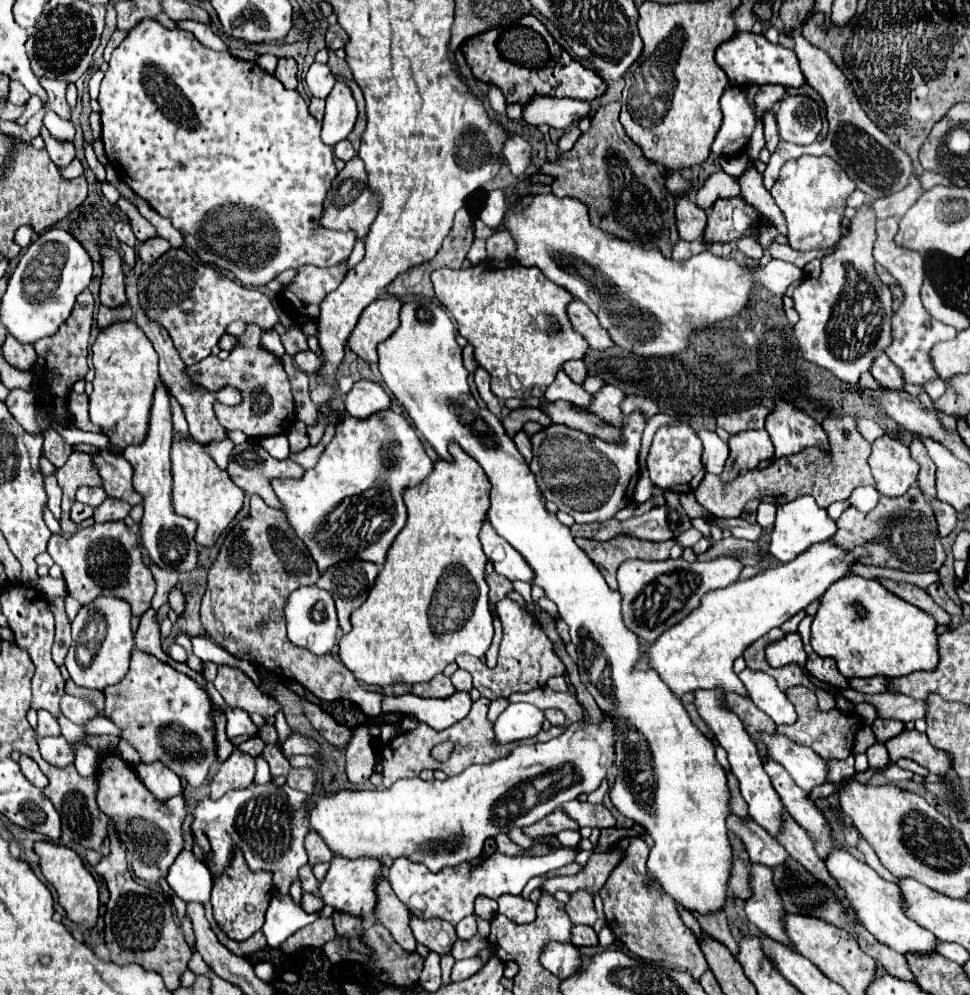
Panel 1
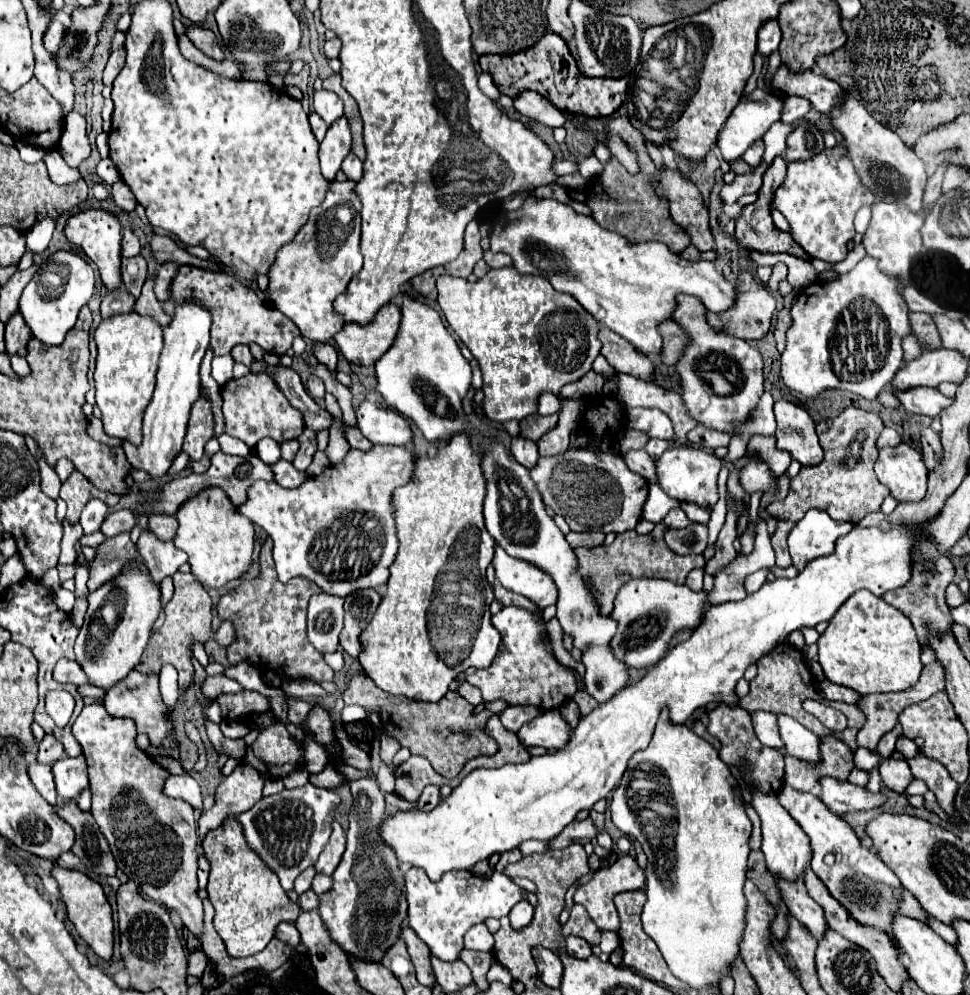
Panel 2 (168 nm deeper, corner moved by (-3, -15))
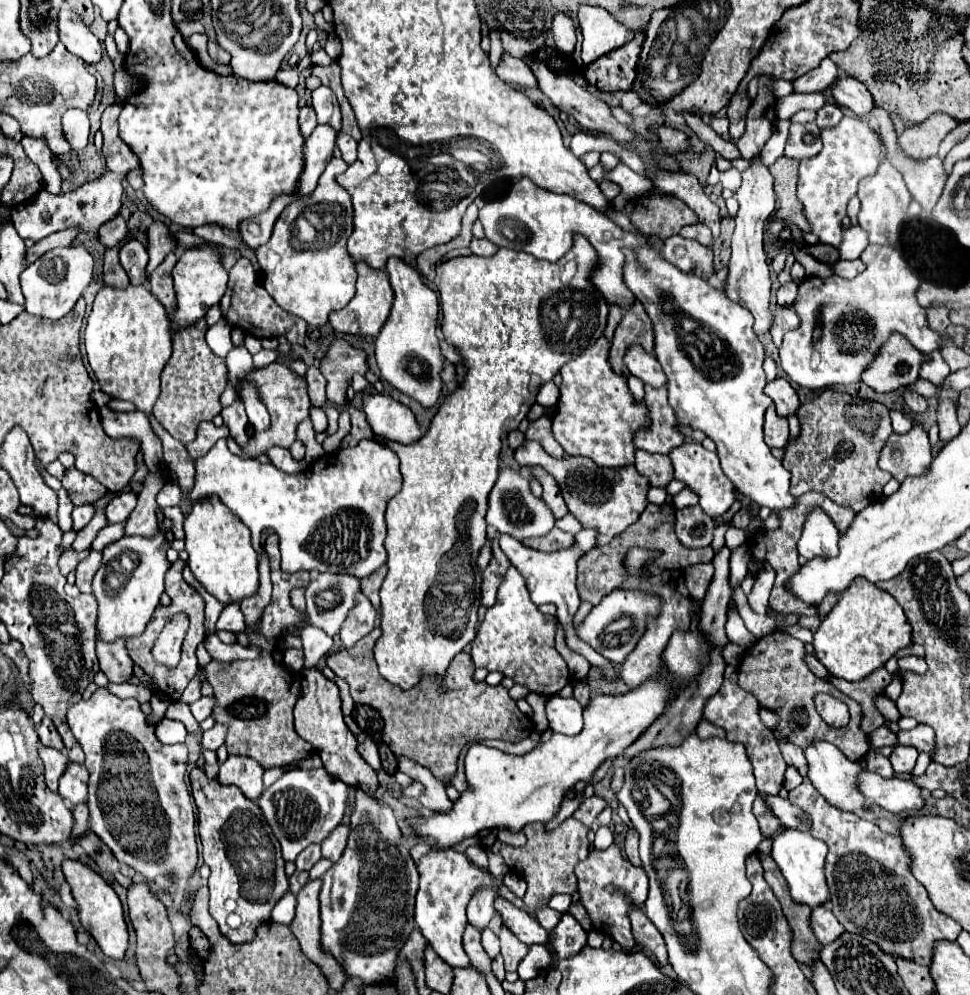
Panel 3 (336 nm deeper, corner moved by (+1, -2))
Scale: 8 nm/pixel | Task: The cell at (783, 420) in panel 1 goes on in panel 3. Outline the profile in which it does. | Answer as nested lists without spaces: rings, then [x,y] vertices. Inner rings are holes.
[[[778,377],[778,379],[770,381],[770,383],[766,385],[766,395],[774,401],[776,411],[778,411],[778,415],[782,415],[782,417],[788,417],[788,415],[796,413],[798,407],[800,407],[798,395],[796,395],[796,391],[794,391],[794,387],[790,385],[788,379]]]

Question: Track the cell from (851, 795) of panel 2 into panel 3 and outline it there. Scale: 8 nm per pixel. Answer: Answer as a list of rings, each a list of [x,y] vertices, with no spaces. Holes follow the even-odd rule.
[[[864,771],[860,775],[860,791],[866,795],[872,803],[878,803],[890,813],[902,813],[902,811],[918,811],[924,807],[926,797],[922,793],[922,787],[918,787],[912,781],[902,779],[884,779],[876,773]]]

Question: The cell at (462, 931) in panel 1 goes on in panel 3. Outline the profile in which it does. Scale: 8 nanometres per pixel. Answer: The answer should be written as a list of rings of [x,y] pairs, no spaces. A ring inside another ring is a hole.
[[[480,887],[468,905],[468,921],[474,923],[478,929],[486,929],[492,915],[494,915],[494,899],[496,891],[492,887]]]

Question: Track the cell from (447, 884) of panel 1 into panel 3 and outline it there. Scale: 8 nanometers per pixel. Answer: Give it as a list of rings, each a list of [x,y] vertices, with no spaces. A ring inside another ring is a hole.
[[[452,849],[444,851],[432,851],[424,855],[418,861],[418,873],[420,873],[420,889],[416,895],[416,923],[422,931],[422,935],[430,941],[432,949],[450,965],[450,967],[470,967],[470,959],[462,947],[462,933],[466,927],[466,905],[470,901],[470,895],[482,883],[490,883],[496,887],[492,881],[490,873],[482,871],[474,863],[466,859],[464,853],[456,853]]]

